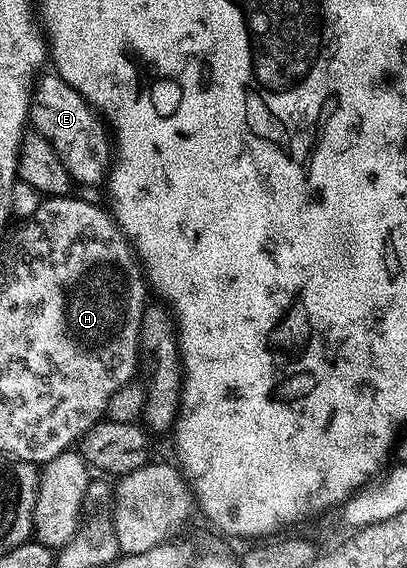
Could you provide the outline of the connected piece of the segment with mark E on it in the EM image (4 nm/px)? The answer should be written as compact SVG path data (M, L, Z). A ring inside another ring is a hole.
M56 74L44 76L36 81L31 102L32 131L38 132L40 136L47 138L47 142L51 142L63 166L67 166L67 174L73 179L74 185L104 185L115 156L115 144L106 121L63 77Z

